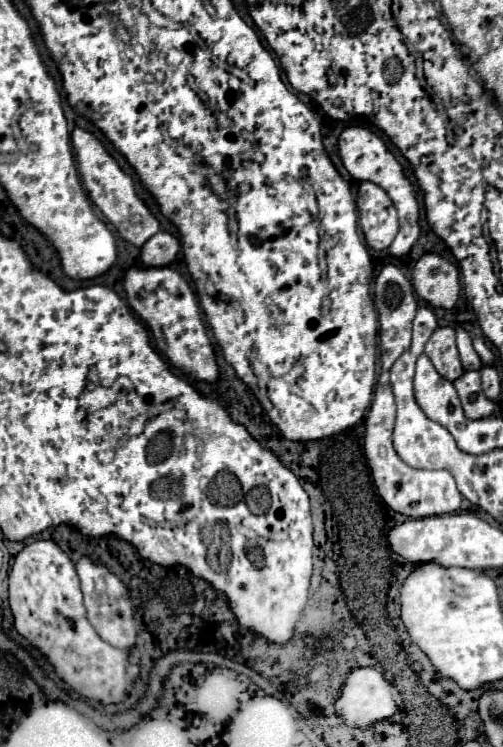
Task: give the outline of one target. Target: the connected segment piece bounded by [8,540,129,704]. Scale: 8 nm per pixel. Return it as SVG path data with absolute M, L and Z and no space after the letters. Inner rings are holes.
M33 540L25 544L25 548L15 556L13 568L9 572L8 582L9 604L15 616L15 628L21 636L25 636L31 644L35 644L55 666L55 672L61 680L65 680L73 690L77 690L85 698L101 700L103 704L123 702L127 694L127 664L129 652L115 648L99 638L85 616L83 594L79 588L79 576L75 572L75 564L71 558L59 548L53 540Z

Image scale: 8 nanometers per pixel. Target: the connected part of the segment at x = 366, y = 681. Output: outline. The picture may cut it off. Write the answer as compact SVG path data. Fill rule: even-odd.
M357 668L349 674L341 688L341 696L335 702L337 716L341 716L349 726L365 728L373 722L379 722L383 718L389 718L395 714L399 704L393 698L393 686L383 678L383 674L377 668Z

